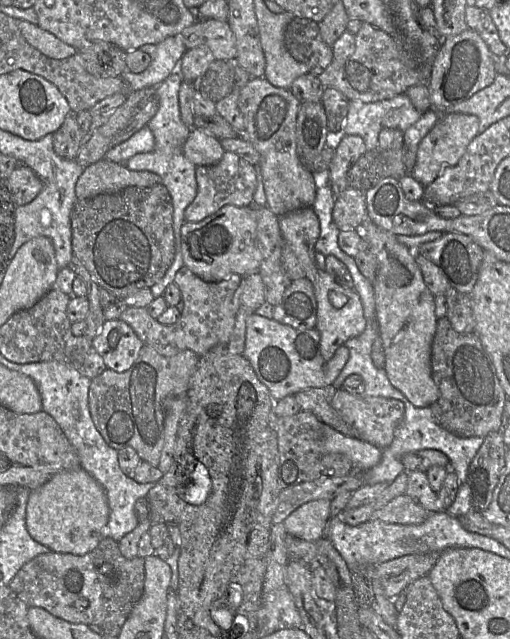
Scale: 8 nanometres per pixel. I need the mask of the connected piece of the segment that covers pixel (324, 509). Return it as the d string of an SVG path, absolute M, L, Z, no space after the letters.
M330 500L307 502L292 512L283 525L288 534L305 541L317 542L326 534L330 514Z

